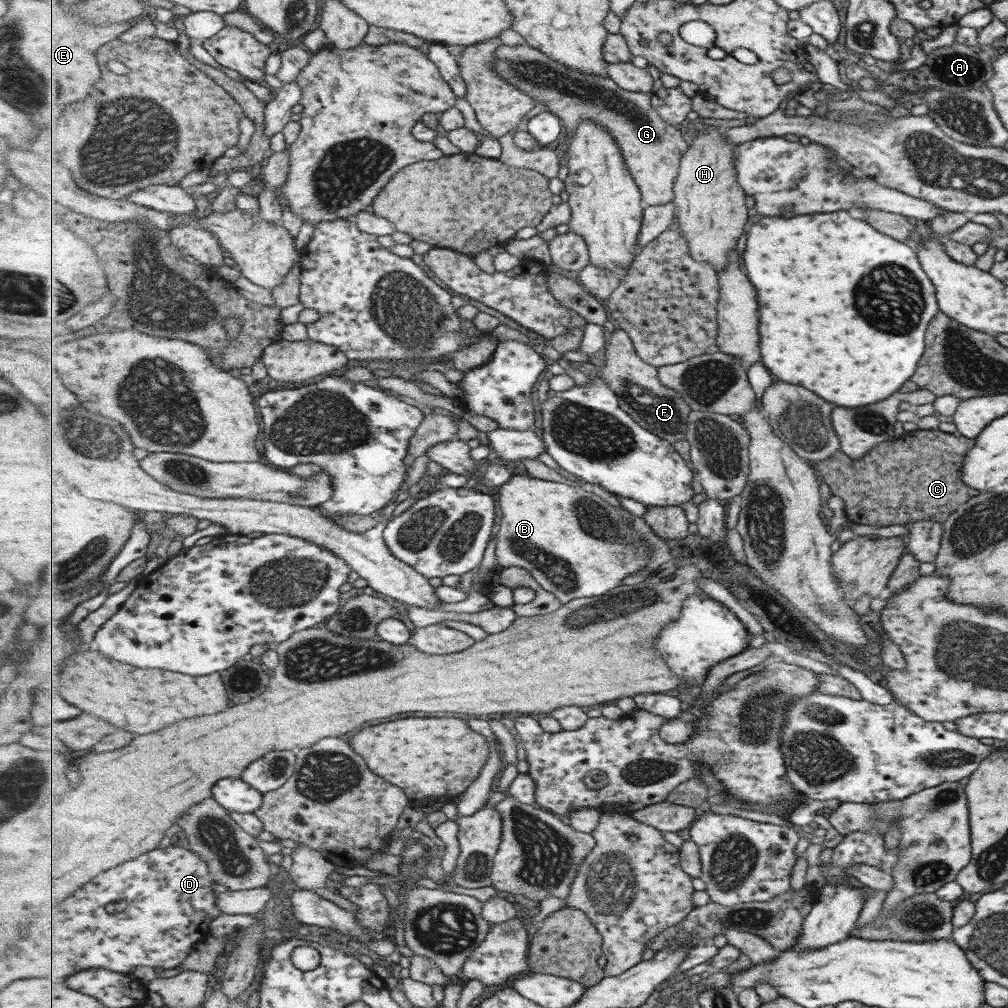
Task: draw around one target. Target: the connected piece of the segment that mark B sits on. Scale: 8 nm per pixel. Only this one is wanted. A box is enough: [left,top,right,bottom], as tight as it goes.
[495,472,651,604]

